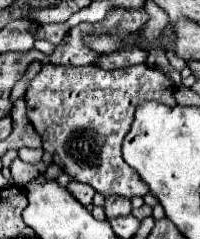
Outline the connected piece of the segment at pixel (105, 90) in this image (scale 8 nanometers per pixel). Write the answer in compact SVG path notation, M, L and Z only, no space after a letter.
M46 64L30 82L26 94L28 118L44 140L44 150L54 154L54 162L74 180L90 184L104 196L146 196L150 190L142 178L122 160L122 140L128 134L136 106L146 100L176 106L174 84L158 68L146 64L104 70L96 64L62 66Z

